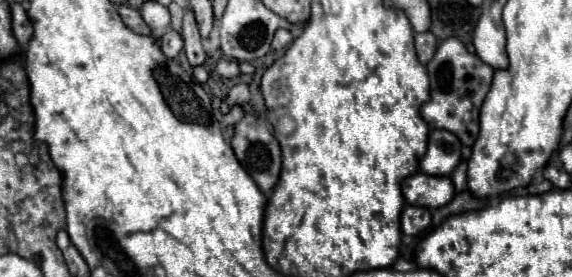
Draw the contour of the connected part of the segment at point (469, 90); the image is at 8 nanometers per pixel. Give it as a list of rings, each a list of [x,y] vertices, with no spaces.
[[[450,37],[438,45],[436,55],[426,65],[428,77],[430,77],[430,101],[422,105],[422,119],[426,119],[430,129],[446,129],[462,141],[462,145],[472,147],[478,131],[480,131],[480,107],[484,103],[484,97],[492,85],[494,69],[488,67],[478,59],[478,55],[472,55],[466,51],[466,47]]]

